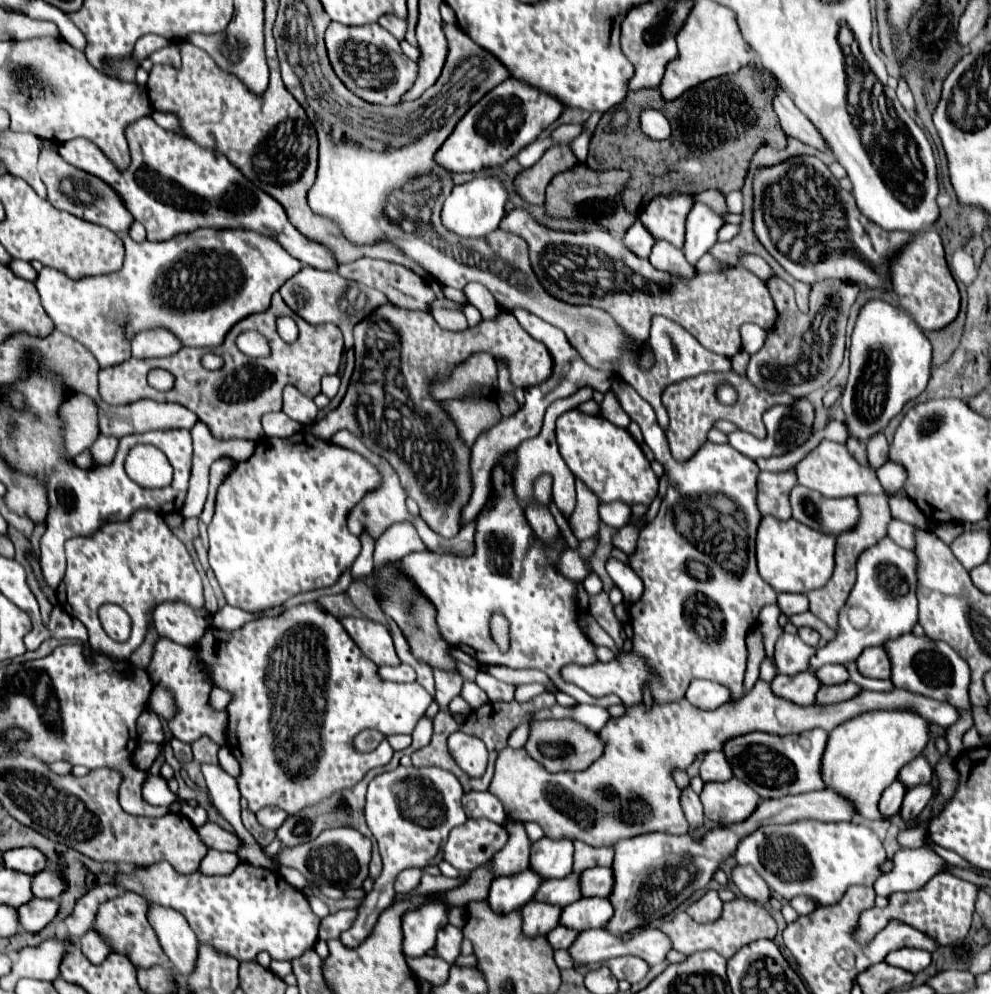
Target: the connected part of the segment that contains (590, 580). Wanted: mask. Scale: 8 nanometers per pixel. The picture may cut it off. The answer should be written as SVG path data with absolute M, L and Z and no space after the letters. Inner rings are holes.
M596 573L588 575L588 577L584 579L584 589L586 589L588 595L596 595L596 593L600 593L600 591L602 591L602 581L600 581L600 577L598 577Z

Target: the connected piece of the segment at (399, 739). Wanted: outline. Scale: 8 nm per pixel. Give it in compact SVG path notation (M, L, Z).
M390 735L388 743L392 745L394 751L402 751L402 749L406 749L412 743L412 737L410 735Z

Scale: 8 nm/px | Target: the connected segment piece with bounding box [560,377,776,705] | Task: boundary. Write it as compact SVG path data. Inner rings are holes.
M618 377L612 379L610 391L616 395L620 407L628 413L628 417L640 425L644 443L652 449L652 453L656 455L656 461L666 471L668 491L662 499L656 519L640 531L638 545L628 561L632 571L644 583L642 597L630 607L630 623L634 629L632 653L620 653L620 659L614 659L610 663L592 663L586 667L566 665L564 669L560 669L560 675L566 683L576 683L594 697L616 693L626 705L636 705L638 701L642 701L644 683L648 683L652 697L658 703L682 699L694 677L710 679L730 687L732 699L736 699L736 695L744 693L742 681L744 681L746 657L748 657L746 641L744 641L746 633L756 625L760 609L766 603L776 603L776 593L772 591L772 587L768 587L768 583L764 583L764 579L760 579L760 573L756 569L756 555L754 555L756 531L762 519L756 505L756 477L760 469L752 459L738 453L732 445L716 445L716 443L704 443L700 451L684 463L674 461L668 449L668 441L664 439L664 431L656 423L656 415L652 407L648 407L648 403L640 399L640 395L636 395L636 391L632 391L632 387L628 387L628 383L624 383ZM718 493L734 503L734 529L704 527L700 505L702 503L712 505ZM650 669L656 671L656 677L650 675Z

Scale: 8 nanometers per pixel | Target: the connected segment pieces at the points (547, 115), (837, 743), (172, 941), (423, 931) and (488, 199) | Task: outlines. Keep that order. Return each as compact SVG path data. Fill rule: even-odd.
M508 79L494 87L464 115L444 147L436 153L436 161L452 173L482 171L502 165L532 143L548 125L552 125L564 109L566 107L556 97L540 91L538 87L526 85L518 79Z
M878 709L856 715L828 735L822 759L824 783L834 791L844 791L848 799L856 799L862 817L888 821L888 817L878 811L880 795L898 777L900 769L924 751L928 739L930 721L912 709Z
M148 901L148 921L154 927L160 945L176 967L176 971L180 971L182 975L190 975L194 971L198 943L184 915L180 915L172 907L162 907L158 903Z
M432 901L420 907L420 911L412 911L402 919L404 933L404 955L422 957L436 945L436 933L440 927L448 923L446 905L442 901Z
M476 177L464 185L456 185L452 195L446 199L444 209L442 209L442 221L444 225L458 233L460 237L484 237L488 231L498 229L502 217L504 217L504 207L508 201L508 191L504 189L502 181L496 177Z

